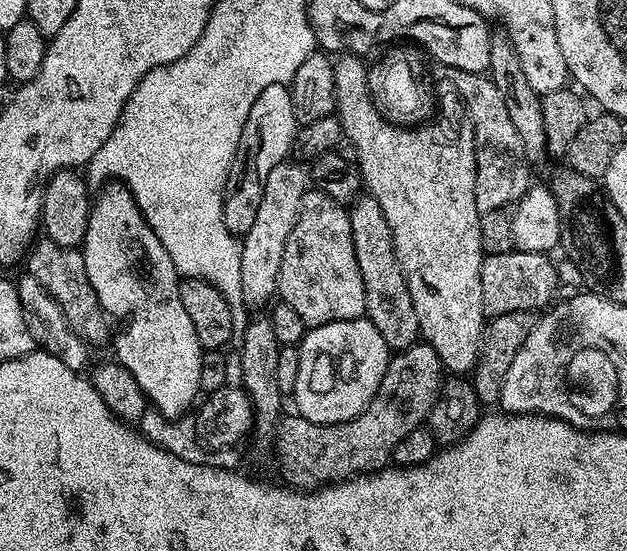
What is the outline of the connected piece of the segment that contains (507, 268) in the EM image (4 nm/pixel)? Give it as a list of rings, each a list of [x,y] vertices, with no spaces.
[[[514,248],[509,252],[487,254],[481,264],[481,304],[484,315],[492,319],[509,312],[539,312],[550,307],[557,298],[555,289],[559,290],[561,285],[556,263],[551,263],[549,259],[547,254]]]

